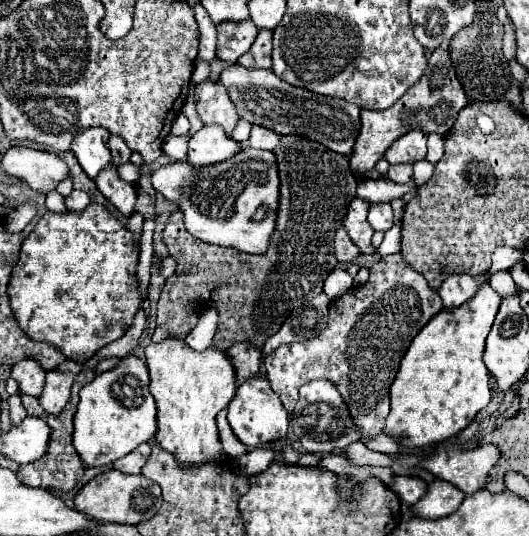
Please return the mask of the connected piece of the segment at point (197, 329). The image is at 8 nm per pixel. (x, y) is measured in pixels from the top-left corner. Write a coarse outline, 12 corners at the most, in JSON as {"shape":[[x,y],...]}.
{"shape":[[218,310],[200,312],[198,324],[186,336],[194,350],[206,350],[216,332]]}

